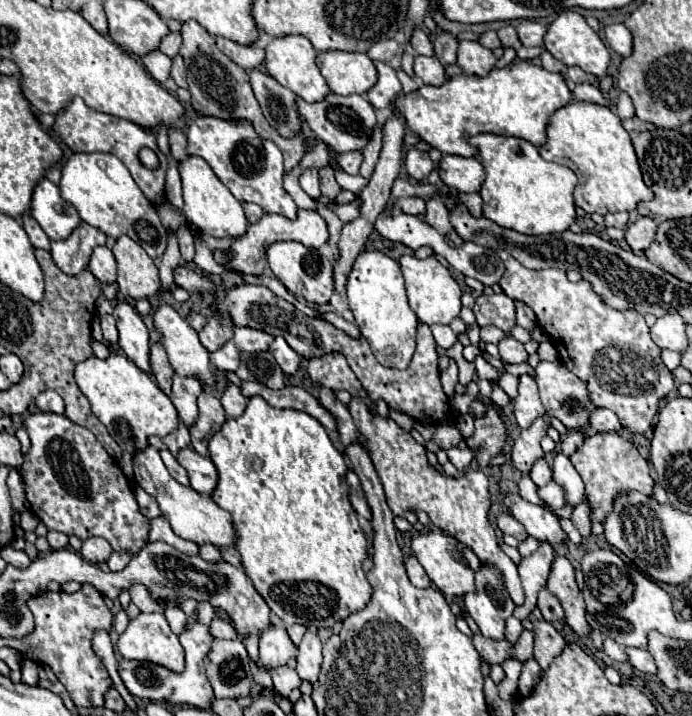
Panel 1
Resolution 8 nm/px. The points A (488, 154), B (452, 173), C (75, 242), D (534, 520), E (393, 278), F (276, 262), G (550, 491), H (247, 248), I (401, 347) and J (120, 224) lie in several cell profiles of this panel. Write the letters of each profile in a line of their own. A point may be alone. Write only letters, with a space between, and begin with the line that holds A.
A
B
C
D
E I
F
G
H
J

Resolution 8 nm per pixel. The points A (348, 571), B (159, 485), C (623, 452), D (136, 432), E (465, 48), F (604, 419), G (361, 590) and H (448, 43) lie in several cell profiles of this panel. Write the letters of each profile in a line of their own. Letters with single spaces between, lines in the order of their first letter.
A G
B
C
D
E
F
H

